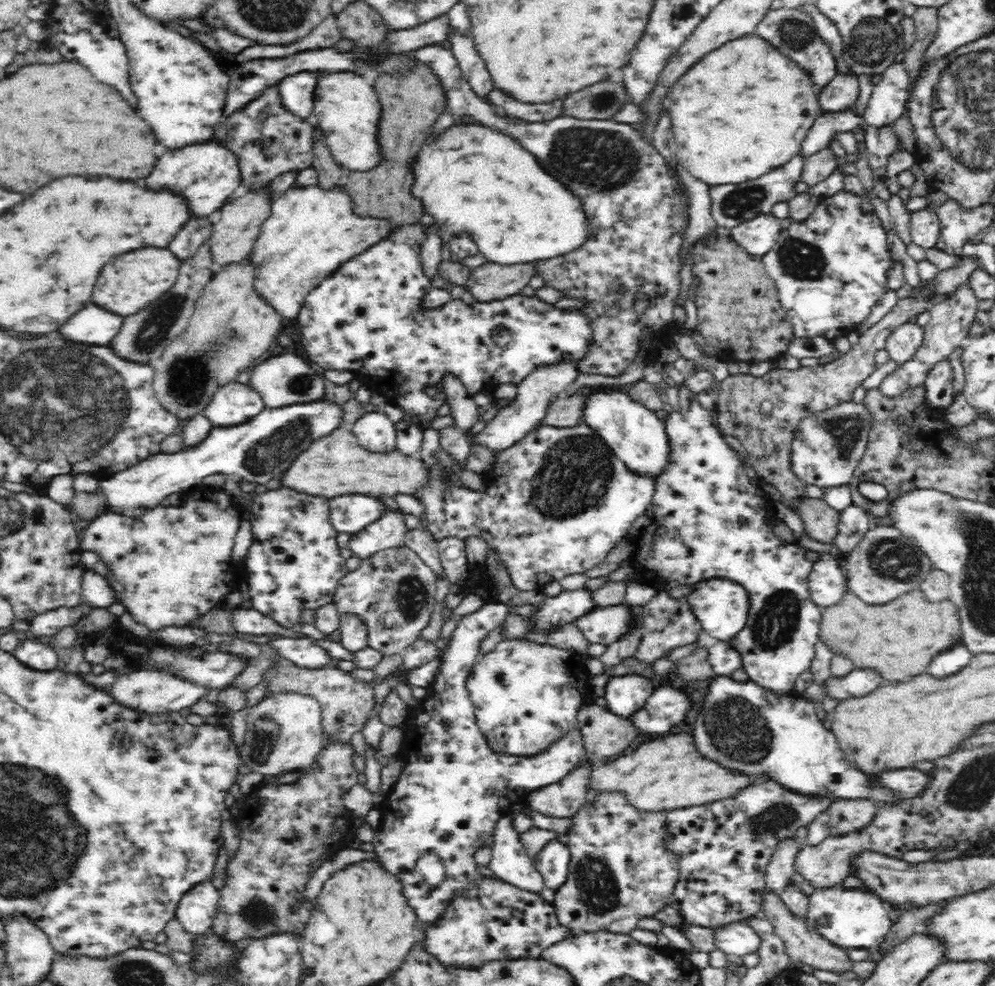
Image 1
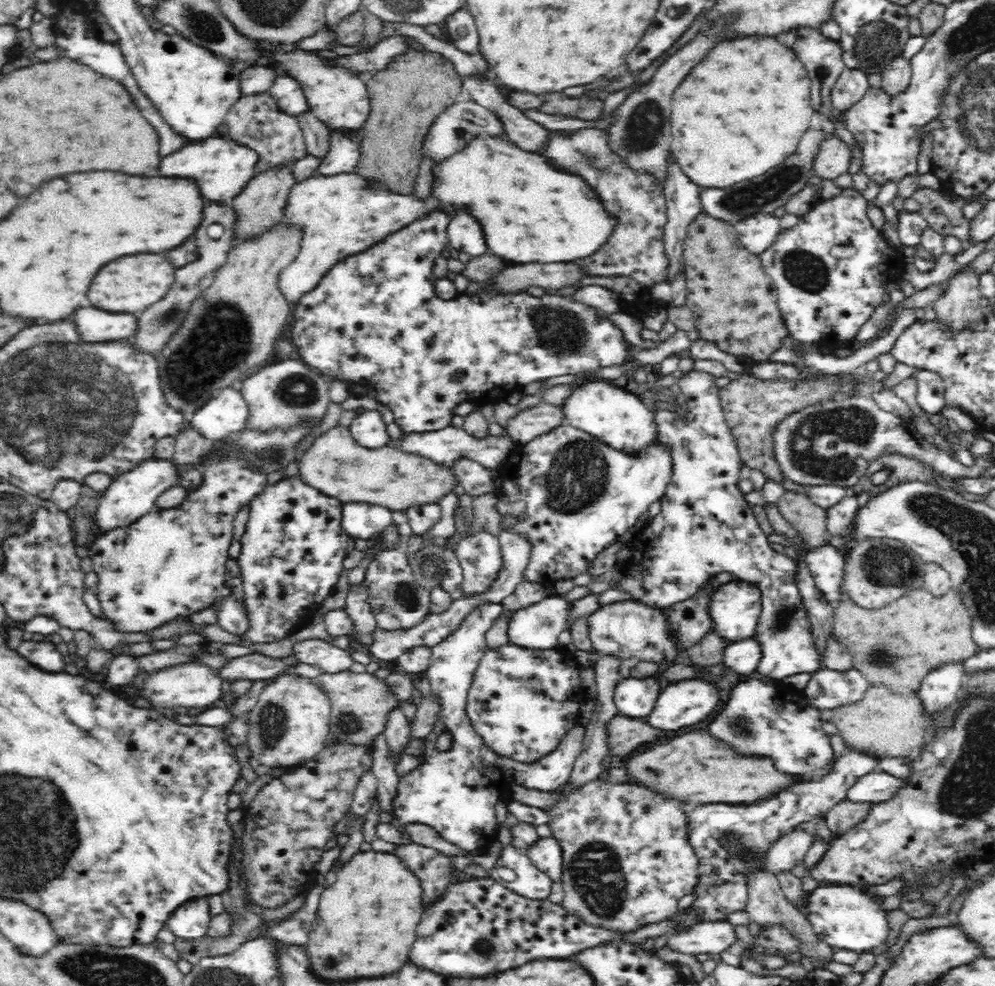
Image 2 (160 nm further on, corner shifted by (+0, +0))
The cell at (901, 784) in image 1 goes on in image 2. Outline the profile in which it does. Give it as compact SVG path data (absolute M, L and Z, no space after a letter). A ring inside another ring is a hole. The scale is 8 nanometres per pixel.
M872 772L861 776L858 782L846 794L851 801L883 803L890 800L900 788L904 788L907 779L892 776L888 772Z

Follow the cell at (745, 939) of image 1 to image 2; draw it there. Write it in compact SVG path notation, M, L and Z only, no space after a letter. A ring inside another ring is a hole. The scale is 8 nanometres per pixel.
M728 921L696 923L686 931L668 934L668 947L691 955L722 954L734 944L740 944L736 928Z

